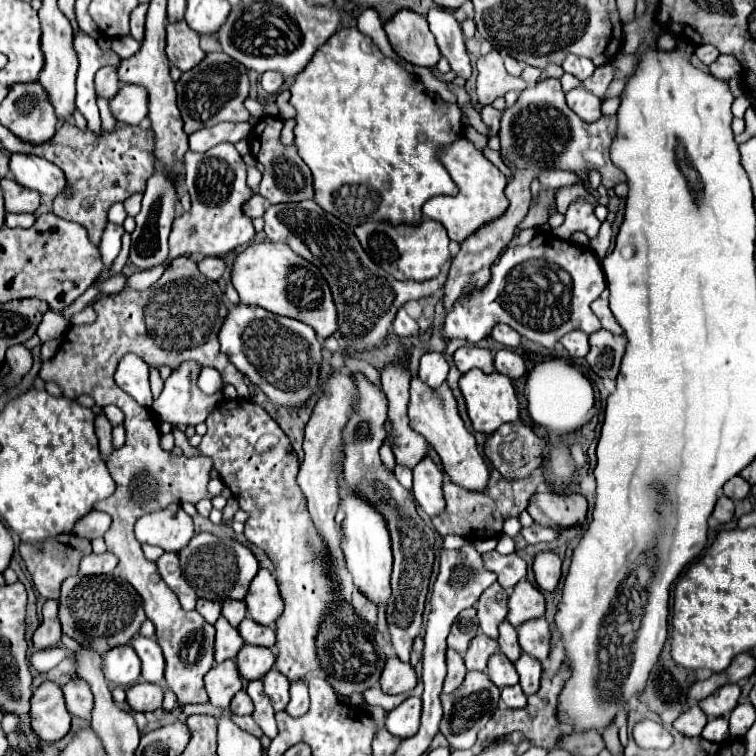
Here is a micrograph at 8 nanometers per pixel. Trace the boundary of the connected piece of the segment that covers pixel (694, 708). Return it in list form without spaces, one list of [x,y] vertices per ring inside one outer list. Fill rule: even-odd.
[[[693,703],[693,705],[691,705],[685,713],[681,713],[681,715],[675,719],[675,723],[673,723],[673,727],[675,727],[679,733],[683,733],[685,737],[699,737],[705,725],[707,725],[707,715],[703,713],[703,709],[701,709],[697,703]]]

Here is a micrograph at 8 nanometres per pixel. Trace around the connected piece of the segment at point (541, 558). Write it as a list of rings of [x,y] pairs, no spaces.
[[[553,551],[539,553],[535,555],[533,571],[535,571],[535,581],[539,589],[555,593],[559,579],[561,579],[561,559]]]

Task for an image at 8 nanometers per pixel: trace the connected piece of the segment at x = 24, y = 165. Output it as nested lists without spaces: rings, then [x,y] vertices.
[[[11,155],[9,169],[17,183],[39,191],[49,199],[53,199],[65,187],[63,171],[37,155]]]

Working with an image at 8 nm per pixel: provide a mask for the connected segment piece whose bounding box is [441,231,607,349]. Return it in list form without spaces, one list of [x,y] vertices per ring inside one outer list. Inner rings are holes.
[[[541,231],[527,245],[505,249],[491,267],[491,281],[487,287],[455,303],[445,319],[441,335],[447,339],[463,339],[473,345],[487,337],[493,325],[505,323],[529,341],[553,349],[569,331],[579,329],[595,333],[601,329],[601,321],[591,313],[589,305],[605,287],[605,273],[591,249]]]

